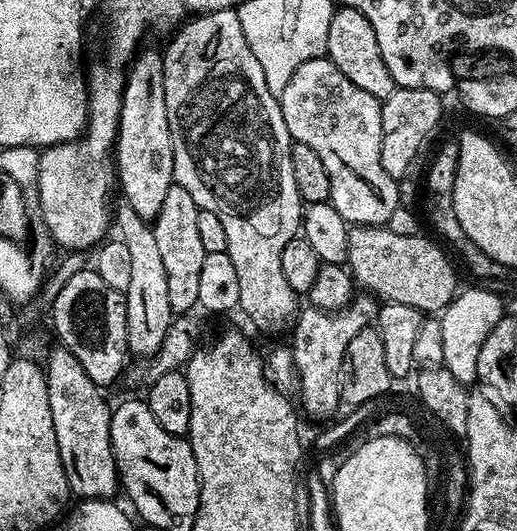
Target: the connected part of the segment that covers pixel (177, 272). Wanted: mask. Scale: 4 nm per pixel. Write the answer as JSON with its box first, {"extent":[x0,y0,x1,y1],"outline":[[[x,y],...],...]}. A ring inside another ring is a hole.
{"extent":[153,184,208,314],"outline":[[[172,184],[165,202],[161,205],[161,214],[153,222],[157,238],[158,251],[162,265],[165,266],[166,281],[169,284],[169,306],[175,314],[187,314],[199,303],[197,293],[201,286],[201,262],[205,262],[208,252],[201,246],[201,237],[197,227],[197,214],[200,208],[193,202],[193,194],[180,184]]]}

